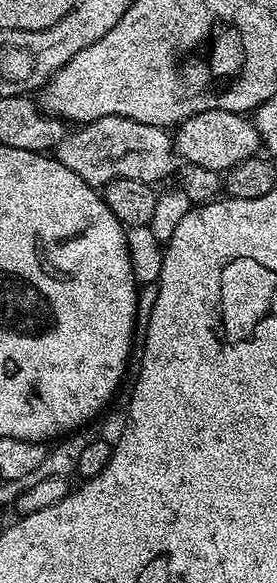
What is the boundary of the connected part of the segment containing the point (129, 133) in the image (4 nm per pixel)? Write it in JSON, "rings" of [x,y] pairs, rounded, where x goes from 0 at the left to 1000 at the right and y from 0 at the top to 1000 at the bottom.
{"rings":[[[375,199],[343,209],[318,209],[256,221],[224,235],[217,247],[195,252],[188,264],[217,281],[231,281],[231,288],[274,295],[274,302],[289,302],[289,309],[303,309],[343,322],[383,319],[412,305],[570,316],[581,305],[599,305],[625,295],[628,278],[635,280],[625,235],[588,218],[505,213],[491,206],[462,206],[448,199]]]}

